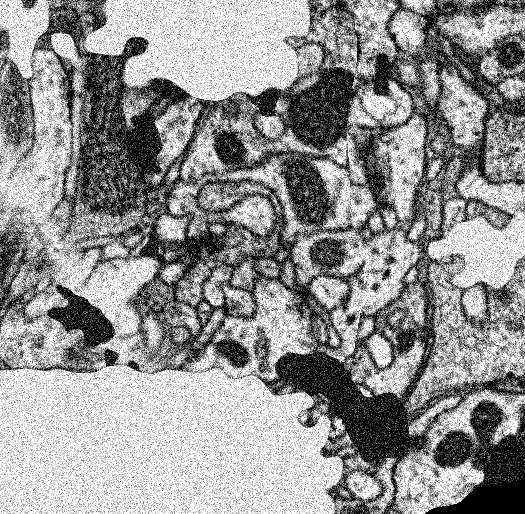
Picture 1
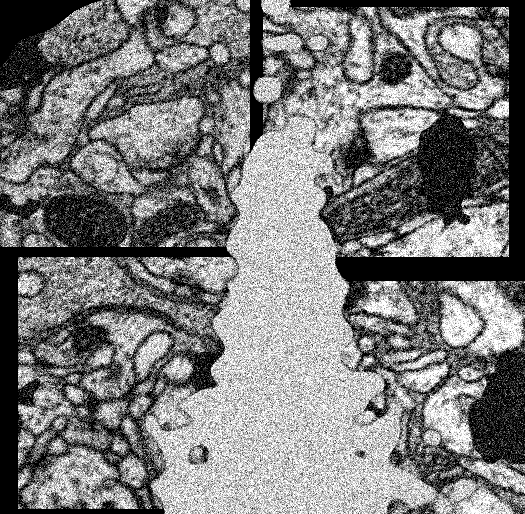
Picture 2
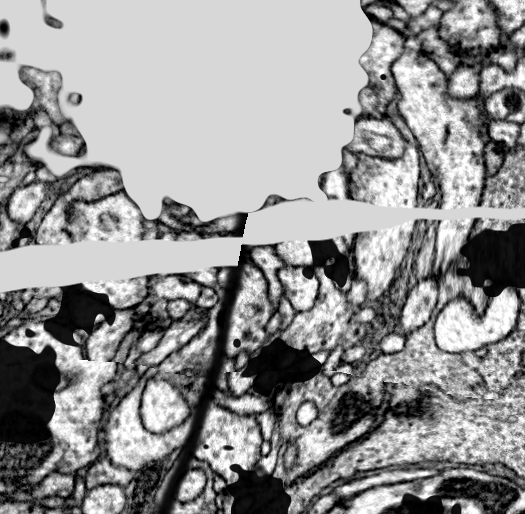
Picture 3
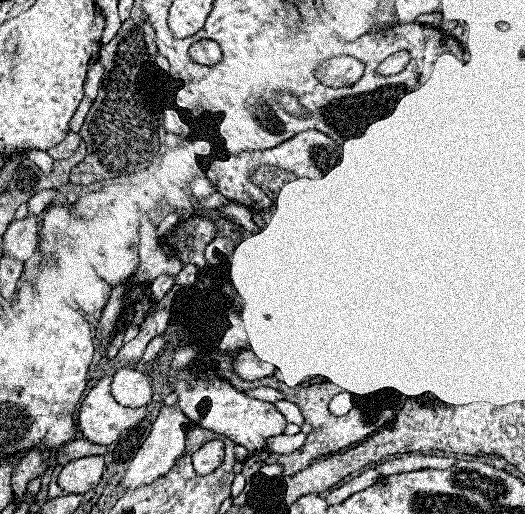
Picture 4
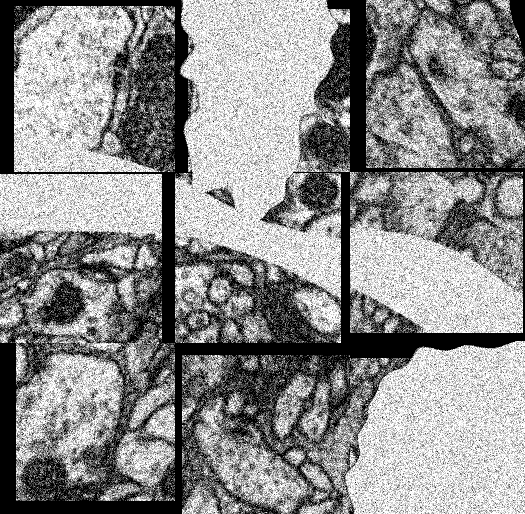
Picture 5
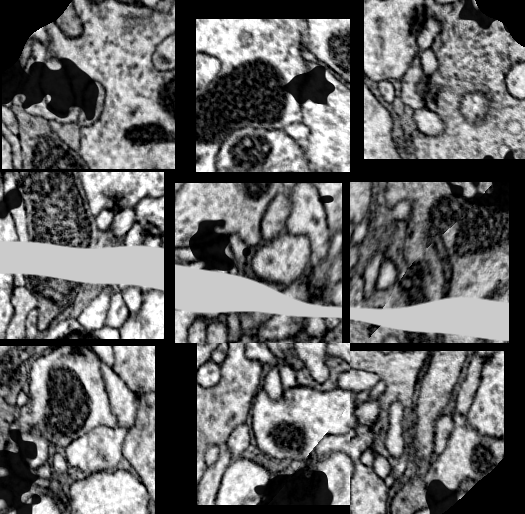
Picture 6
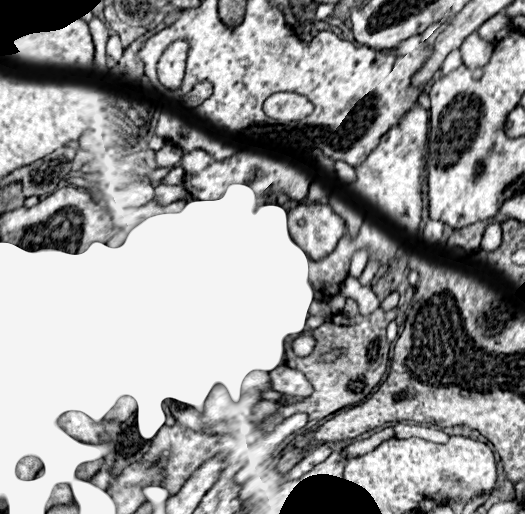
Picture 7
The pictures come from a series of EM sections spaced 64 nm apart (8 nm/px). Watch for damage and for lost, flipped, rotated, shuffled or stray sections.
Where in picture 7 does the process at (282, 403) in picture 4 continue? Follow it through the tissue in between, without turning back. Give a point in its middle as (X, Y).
(289, 381)

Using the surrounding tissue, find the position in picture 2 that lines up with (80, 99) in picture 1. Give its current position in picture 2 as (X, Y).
(399, 225)

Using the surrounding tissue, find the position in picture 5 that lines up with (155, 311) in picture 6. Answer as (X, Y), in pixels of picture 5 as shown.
(184, 266)

